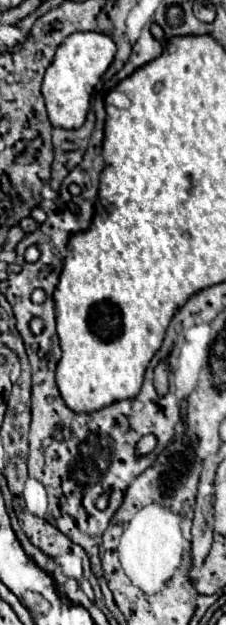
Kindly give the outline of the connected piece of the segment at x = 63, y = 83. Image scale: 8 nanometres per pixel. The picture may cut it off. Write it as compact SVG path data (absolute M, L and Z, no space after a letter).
M73 33L57 49L51 67L43 79L43 97L49 113L49 121L55 127L79 129L85 123L93 87L99 83L101 75L113 63L115 43L105 33Z

